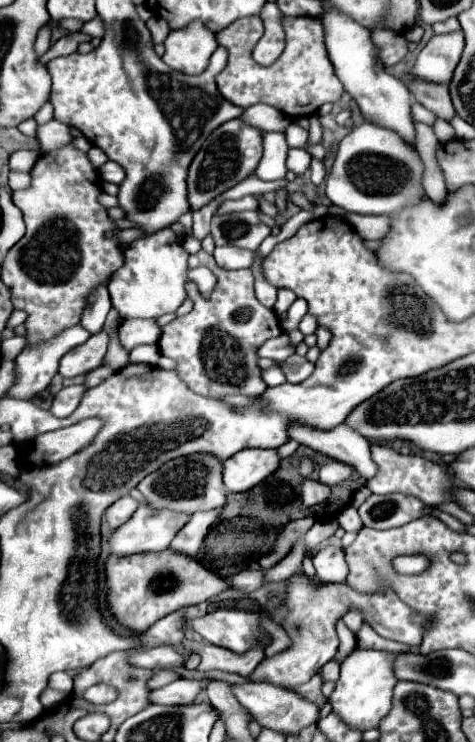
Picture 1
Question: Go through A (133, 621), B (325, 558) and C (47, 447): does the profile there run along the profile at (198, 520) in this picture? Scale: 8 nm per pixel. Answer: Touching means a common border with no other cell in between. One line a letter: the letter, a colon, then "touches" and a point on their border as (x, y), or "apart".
A: touches (181, 552)
B: apart
C: apart

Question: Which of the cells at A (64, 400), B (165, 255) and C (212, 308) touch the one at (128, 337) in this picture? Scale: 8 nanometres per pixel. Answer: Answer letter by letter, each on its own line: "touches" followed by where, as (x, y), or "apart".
A: apart
B: touches (138, 318)
C: touches (160, 336)

